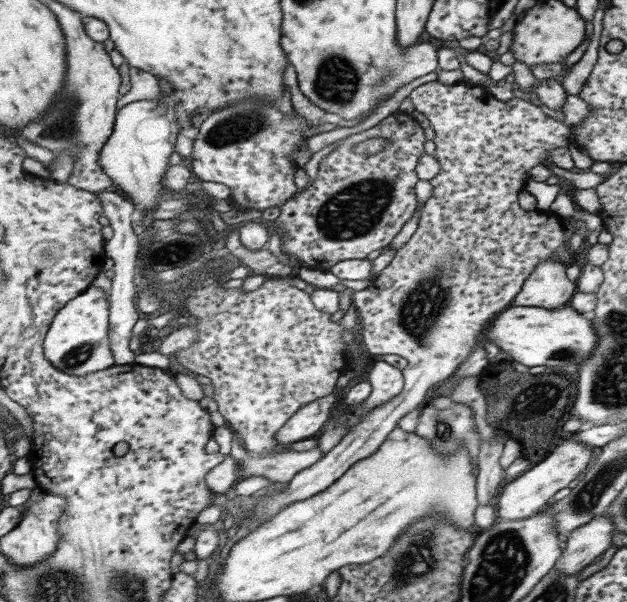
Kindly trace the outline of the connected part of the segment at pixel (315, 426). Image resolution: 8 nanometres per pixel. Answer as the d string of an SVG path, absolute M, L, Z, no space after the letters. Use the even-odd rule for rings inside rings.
M333 392L330 396L319 398L303 406L282 428L277 432L277 441L280 444L306 440L319 437L324 424L330 418L334 404L338 402L338 394Z

